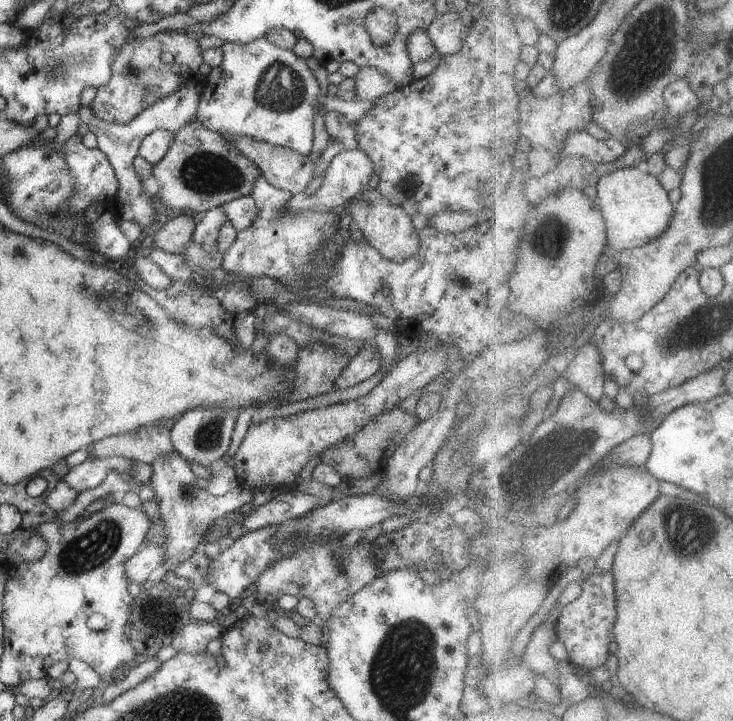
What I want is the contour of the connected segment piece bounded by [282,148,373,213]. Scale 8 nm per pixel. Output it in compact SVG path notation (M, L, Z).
M356 149L343 150L337 154L329 163L327 171L324 173L321 186L313 195L306 193L296 193L291 195L288 205L282 211L296 213L311 209L313 206L324 206L324 208L336 208L336 206L347 207L348 204L366 187L370 182L373 172L373 162L365 152Z

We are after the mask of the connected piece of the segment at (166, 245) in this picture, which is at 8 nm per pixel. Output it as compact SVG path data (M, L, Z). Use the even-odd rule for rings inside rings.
M188 213L173 214L169 221L153 235L156 248L182 255L186 245L191 241L195 224L194 218Z

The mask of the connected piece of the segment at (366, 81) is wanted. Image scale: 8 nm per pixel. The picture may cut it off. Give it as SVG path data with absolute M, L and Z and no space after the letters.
M362 67L353 77L356 79L358 98L365 101L374 102L399 87L397 82L391 81L379 68Z

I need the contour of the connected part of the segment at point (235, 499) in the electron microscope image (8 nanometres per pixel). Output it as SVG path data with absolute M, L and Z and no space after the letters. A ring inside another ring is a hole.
M177 451L172 454L158 456L151 462L153 470L151 488L154 491L157 517L164 523L165 541L160 545L163 550L164 566L174 570L178 561L185 561L201 549L203 541L212 523L224 515L234 513L238 508L252 502L256 490L239 484L222 496L215 497L206 489L196 486L196 475L189 462Z

